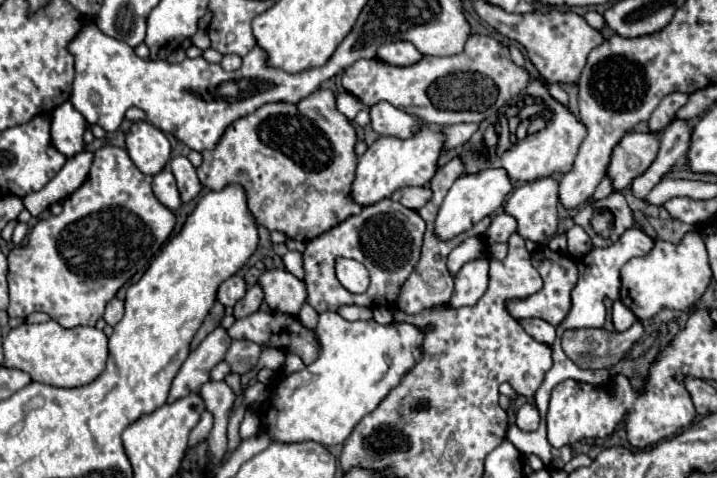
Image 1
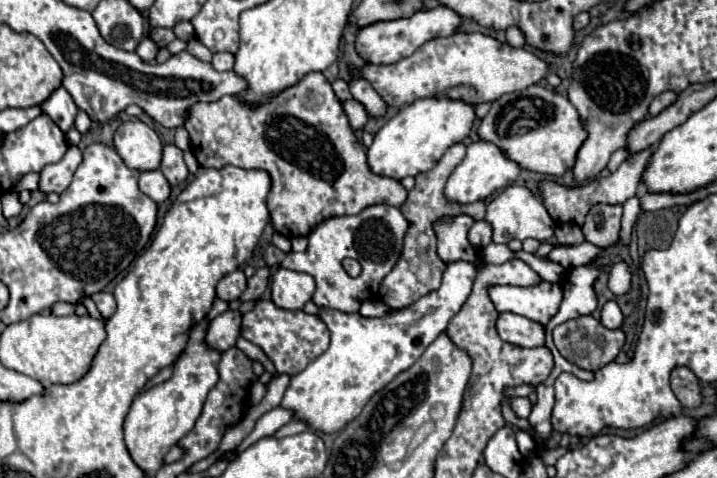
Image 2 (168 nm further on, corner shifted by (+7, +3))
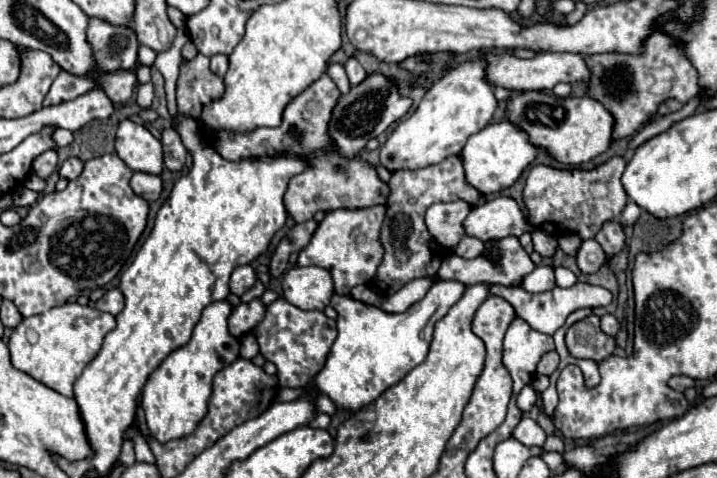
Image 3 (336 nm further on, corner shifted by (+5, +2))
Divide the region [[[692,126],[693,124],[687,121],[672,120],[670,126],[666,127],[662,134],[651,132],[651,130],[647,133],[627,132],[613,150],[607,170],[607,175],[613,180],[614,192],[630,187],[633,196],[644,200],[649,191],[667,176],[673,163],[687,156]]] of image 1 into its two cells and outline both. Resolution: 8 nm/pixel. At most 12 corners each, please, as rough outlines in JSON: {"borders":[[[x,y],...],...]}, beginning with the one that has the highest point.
{"borders":[[[672,120],[657,158],[630,188],[644,197],[687,156],[693,124]],[[629,133],[612,152],[614,192],[657,158],[662,134]]]}

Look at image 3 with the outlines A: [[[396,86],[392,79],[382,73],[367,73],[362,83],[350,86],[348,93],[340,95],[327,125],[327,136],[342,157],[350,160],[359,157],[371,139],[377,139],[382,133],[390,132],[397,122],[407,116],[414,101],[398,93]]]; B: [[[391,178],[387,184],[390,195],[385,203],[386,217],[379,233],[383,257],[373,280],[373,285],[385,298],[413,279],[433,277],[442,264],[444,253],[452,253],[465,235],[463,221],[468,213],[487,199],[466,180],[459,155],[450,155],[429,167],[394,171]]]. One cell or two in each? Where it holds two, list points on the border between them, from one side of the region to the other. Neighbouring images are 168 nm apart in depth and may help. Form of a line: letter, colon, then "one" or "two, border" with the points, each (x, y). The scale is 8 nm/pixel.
A: one
B: two, border (473, 205), (457, 198), (435, 202), (425, 212), (424, 222), (427, 231), (444, 252)

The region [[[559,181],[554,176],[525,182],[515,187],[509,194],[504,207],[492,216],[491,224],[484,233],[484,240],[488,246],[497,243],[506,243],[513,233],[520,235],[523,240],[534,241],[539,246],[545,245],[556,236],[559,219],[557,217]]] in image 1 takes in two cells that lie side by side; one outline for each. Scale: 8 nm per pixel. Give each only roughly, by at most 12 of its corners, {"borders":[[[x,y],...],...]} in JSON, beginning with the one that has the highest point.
{"borders":[[[559,181],[525,182],[501,211],[523,240],[556,236]],[[502,211],[484,233],[488,246],[506,243],[517,221]]]}

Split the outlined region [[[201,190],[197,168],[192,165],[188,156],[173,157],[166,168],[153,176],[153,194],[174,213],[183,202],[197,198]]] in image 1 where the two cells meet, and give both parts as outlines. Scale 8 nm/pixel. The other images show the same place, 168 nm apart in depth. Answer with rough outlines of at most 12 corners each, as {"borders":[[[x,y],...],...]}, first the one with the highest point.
{"borders":[[[188,156],[168,162],[182,202],[197,198],[202,190],[197,168]],[[166,167],[153,176],[152,191],[176,212],[182,205],[175,176]]]}

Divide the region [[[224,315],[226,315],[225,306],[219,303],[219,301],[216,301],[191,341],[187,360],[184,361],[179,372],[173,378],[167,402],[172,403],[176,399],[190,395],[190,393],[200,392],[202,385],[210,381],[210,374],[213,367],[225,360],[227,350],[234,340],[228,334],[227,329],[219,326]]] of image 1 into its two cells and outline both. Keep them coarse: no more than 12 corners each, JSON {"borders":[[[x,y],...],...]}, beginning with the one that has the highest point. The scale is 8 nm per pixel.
{"borders":[[[216,301],[191,341],[194,351],[211,331],[220,327],[225,306]],[[216,327],[173,378],[167,402],[200,392],[234,340]]]}

